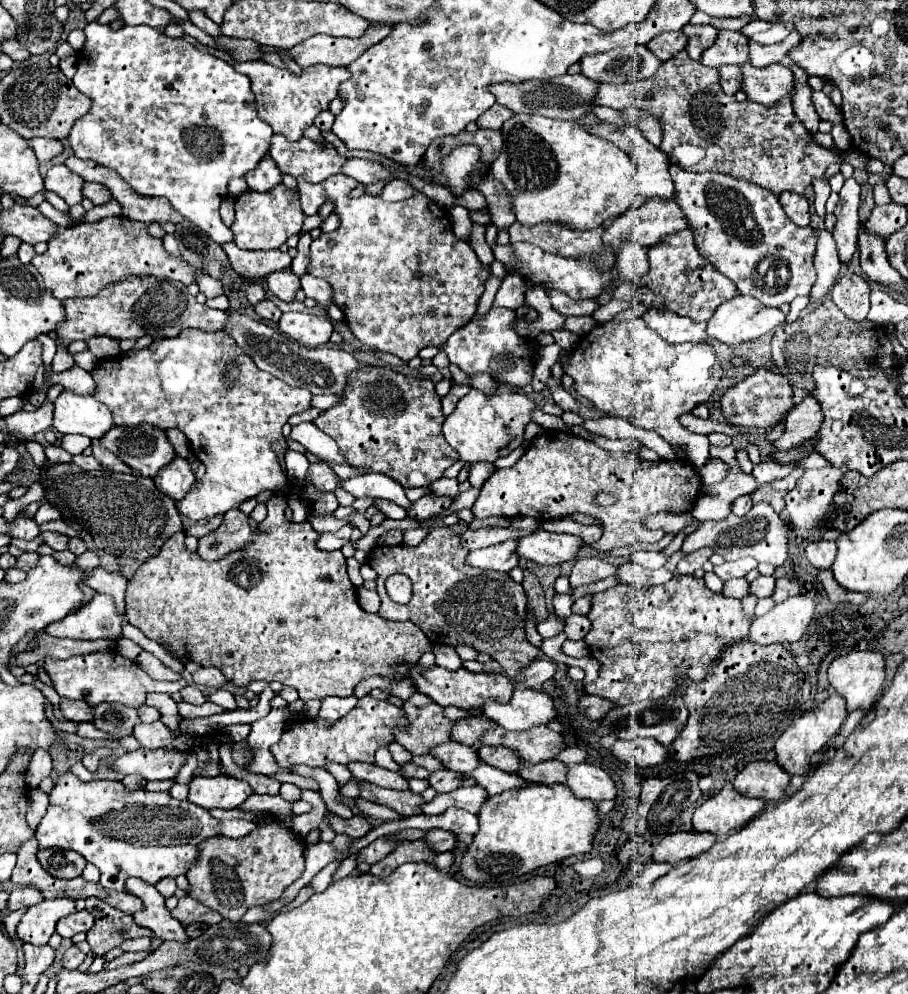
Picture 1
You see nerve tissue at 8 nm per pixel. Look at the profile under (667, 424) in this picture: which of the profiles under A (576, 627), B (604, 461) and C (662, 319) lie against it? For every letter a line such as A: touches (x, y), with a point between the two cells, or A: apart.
A: apart
B: touches (690, 465)
C: touches (666, 340)

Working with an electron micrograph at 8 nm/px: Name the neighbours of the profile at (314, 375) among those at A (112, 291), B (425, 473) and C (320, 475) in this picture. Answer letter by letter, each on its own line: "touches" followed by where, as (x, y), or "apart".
A: touches (227, 321)
B: touches (348, 378)
C: apart

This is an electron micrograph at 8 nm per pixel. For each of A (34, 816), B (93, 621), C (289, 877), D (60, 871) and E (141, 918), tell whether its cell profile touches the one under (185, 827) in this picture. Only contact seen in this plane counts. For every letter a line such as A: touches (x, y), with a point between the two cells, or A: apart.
A: touches (45, 813)
B: apart
C: touches (198, 851)
D: touches (67, 849)
E: touches (140, 879)

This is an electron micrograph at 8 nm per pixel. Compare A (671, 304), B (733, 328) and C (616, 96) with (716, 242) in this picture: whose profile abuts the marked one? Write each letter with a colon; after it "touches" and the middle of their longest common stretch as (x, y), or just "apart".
A: touches (712, 263)
B: touches (759, 301)
C: touches (728, 175)

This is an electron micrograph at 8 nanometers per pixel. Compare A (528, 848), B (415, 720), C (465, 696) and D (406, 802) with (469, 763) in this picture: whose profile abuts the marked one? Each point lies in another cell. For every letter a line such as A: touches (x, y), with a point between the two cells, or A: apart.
A: apart
B: touches (440, 743)
C: apart
D: apart

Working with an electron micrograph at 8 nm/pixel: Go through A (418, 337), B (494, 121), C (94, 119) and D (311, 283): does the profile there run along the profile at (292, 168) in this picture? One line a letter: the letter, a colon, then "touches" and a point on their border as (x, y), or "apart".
A: touches (319, 181)
B: apart
C: touches (270, 143)
D: apart

